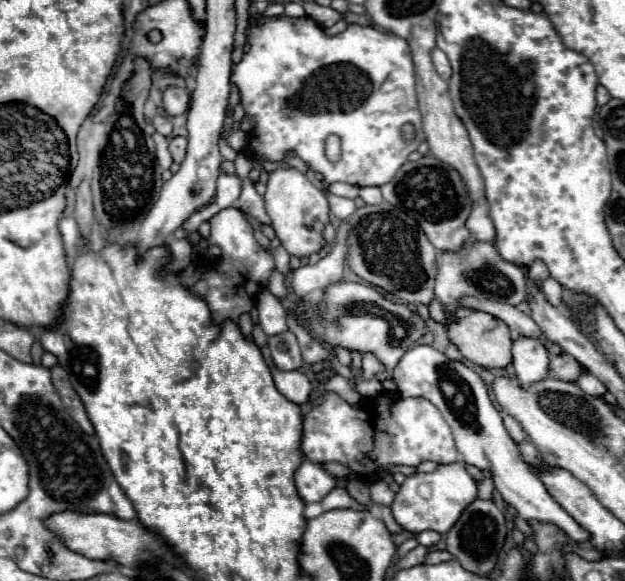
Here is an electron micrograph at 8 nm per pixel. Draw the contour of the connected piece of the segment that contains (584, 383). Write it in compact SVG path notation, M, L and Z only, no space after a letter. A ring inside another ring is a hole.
M587 370L581 372L581 376L575 380L575 384L577 384L583 392L587 392L587 394L591 394L591 396L603 396L603 394L607 392L605 384L603 384L599 378L595 378L591 372L587 372Z

